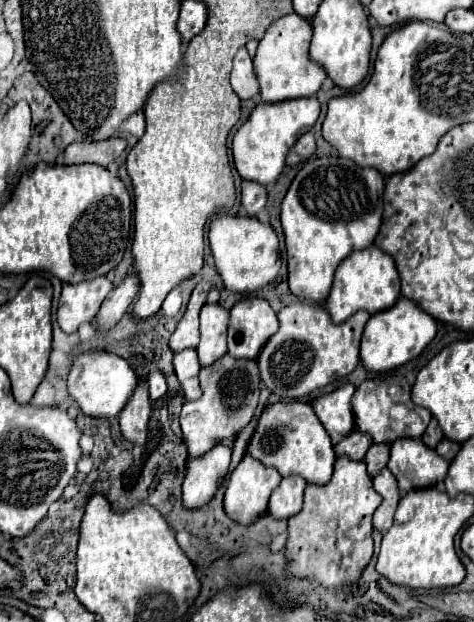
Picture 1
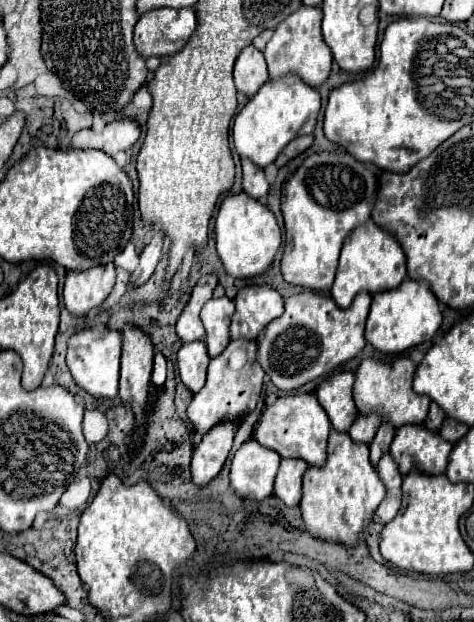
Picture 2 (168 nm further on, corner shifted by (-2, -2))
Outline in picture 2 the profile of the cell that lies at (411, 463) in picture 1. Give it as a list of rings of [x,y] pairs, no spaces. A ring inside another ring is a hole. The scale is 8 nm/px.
[[[425,425],[399,427],[391,443],[391,455],[403,475],[407,475],[413,467],[419,467],[429,475],[445,473],[451,449],[453,445],[449,441],[445,441],[439,433],[429,431]]]

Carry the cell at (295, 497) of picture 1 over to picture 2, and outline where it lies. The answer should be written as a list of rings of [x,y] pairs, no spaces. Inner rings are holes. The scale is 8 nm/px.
[[[283,459],[275,477],[273,495],[279,497],[287,507],[299,505],[301,499],[301,477],[309,465],[301,459]]]

